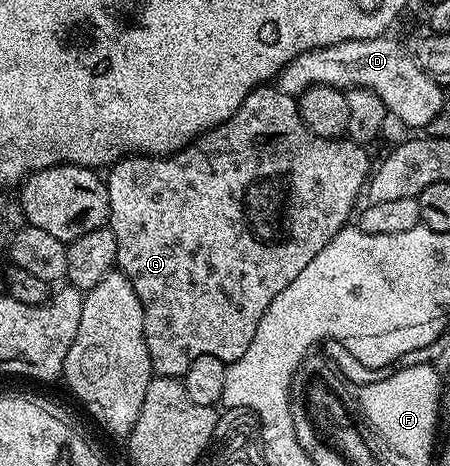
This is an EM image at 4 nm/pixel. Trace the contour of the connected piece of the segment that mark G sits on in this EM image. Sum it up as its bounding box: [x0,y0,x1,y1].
[105,87,373,378]

